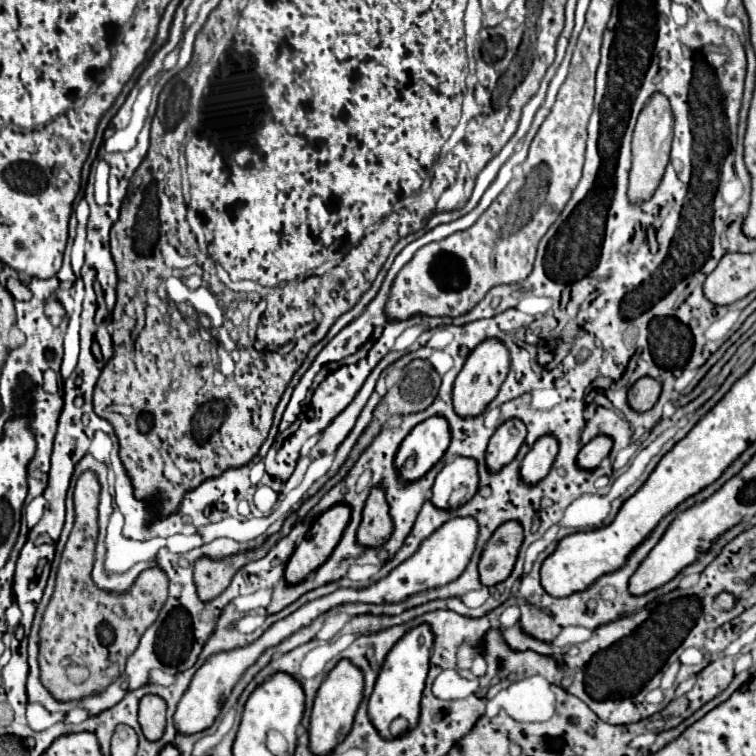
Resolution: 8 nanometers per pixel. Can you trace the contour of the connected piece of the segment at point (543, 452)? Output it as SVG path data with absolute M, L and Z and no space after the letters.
M540 437L534 447L528 451L528 455L522 461L520 467L520 477L526 485L536 485L540 479L544 479L556 459L558 453L558 443L554 437Z

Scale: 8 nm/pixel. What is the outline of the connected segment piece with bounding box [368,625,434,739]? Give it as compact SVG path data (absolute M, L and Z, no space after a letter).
M418 625L412 631L408 631L386 655L386 661L382 665L382 671L376 679L374 693L370 695L368 703L368 715L376 731L382 739L394 739L390 733L390 723L396 717L404 717L410 723L410 729L416 727L420 717L420 699L426 685L428 669L430 669L430 649L432 649L434 635L428 625Z

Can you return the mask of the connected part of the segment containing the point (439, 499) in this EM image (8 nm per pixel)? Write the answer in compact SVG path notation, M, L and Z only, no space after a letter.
M456 457L454 463L448 463L434 481L432 487L432 505L438 509L448 509L448 499L454 491L466 489L462 503L466 503L478 491L478 471L476 461L468 457Z

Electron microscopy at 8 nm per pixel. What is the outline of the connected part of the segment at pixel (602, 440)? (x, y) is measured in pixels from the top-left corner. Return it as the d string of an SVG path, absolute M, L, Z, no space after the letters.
M598 435L594 437L590 443L586 443L580 453L578 453L578 467L584 471L594 471L596 467L600 467L602 459L608 457L612 449L612 439L606 435Z

